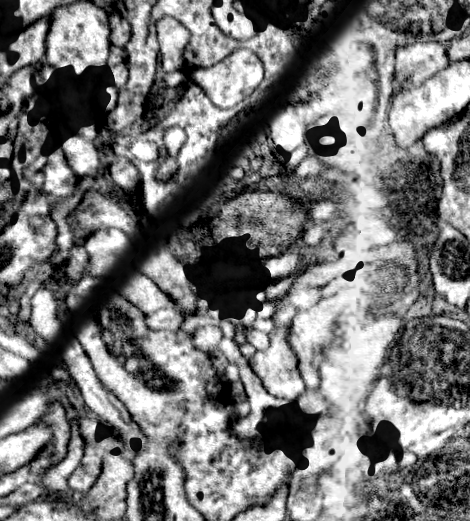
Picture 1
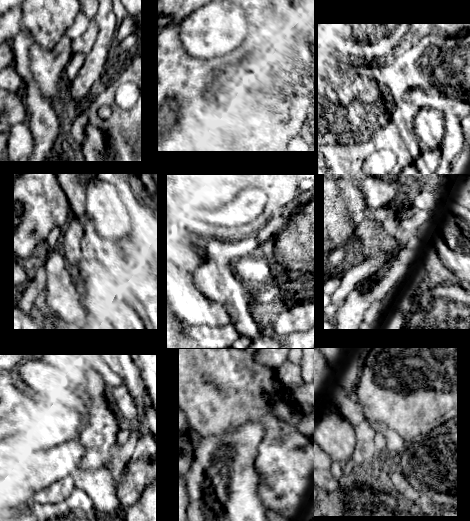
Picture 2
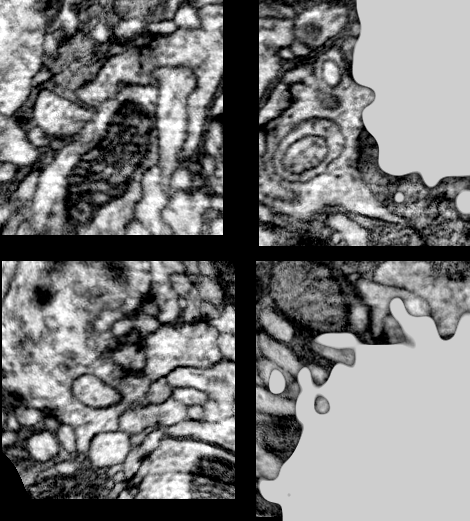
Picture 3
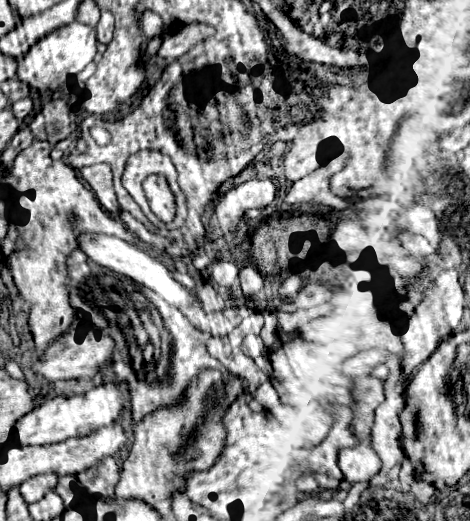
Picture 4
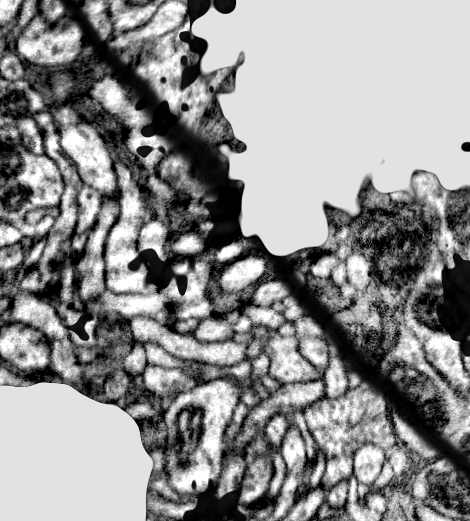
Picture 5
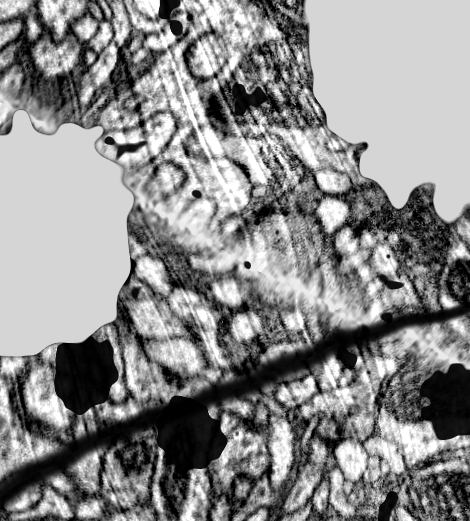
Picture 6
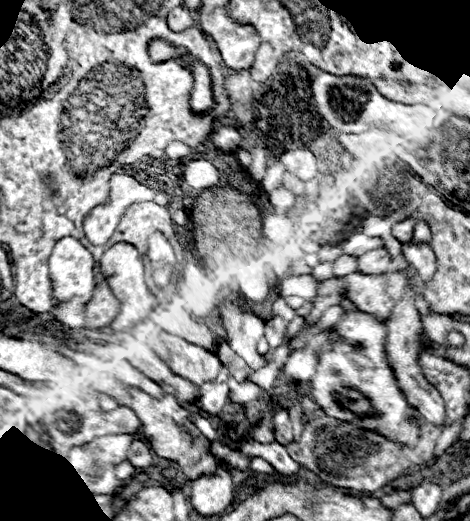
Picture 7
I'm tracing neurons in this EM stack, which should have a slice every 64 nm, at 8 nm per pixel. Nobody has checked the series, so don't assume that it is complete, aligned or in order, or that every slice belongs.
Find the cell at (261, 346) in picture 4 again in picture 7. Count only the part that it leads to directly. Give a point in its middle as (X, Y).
(276, 329)

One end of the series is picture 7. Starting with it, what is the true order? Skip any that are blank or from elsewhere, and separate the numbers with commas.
7, 5, 6, 2, 1, 3, 4

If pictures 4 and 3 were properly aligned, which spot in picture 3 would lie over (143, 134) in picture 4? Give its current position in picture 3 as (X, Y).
(349, 113)

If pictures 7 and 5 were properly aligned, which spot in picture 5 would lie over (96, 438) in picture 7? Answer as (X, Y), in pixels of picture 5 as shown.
(14, 219)

